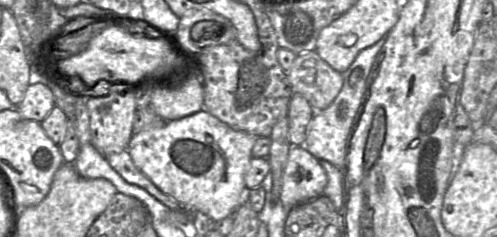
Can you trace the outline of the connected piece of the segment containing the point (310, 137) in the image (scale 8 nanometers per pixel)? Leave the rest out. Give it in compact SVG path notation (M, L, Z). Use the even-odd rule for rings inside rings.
M387 36L381 38L374 45L362 50L350 67L342 73L343 86L333 102L322 111L314 111L314 116L306 130L306 138L301 147L314 156L327 174L327 184L323 190L326 196L339 211L345 198L344 167L347 154L347 140L352 125L365 94L367 78L373 63L385 44Z

